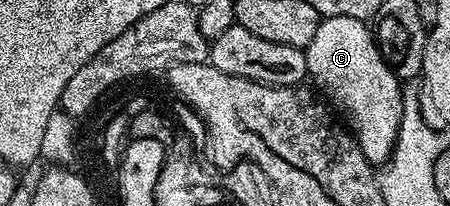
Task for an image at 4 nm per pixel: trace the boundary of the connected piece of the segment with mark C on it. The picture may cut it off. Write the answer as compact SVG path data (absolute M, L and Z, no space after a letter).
M325 16L321 19L318 30L314 34L314 42L308 44L306 51L309 77L313 81L316 79L324 87L323 95L330 101L331 107L341 117L344 115L348 119L347 127L354 133L356 145L362 150L362 154L367 158L369 164L383 165L391 157L392 147L396 145L396 135L400 129L400 119L402 118L404 93L400 77L393 72L387 60L380 53L379 46L376 45L373 29L358 18Z

